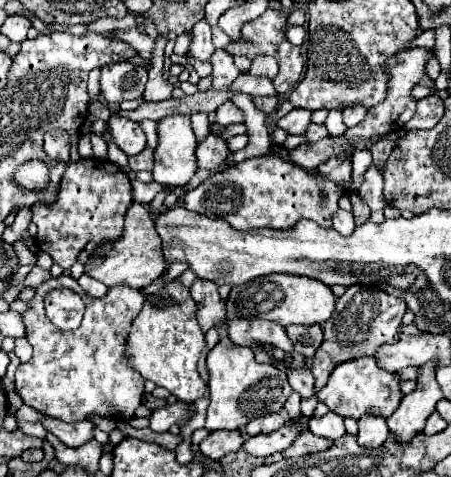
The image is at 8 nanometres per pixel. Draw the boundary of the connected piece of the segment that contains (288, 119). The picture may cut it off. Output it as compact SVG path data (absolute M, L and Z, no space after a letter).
M292 109L286 117L282 117L278 121L278 127L282 127L284 131L292 133L292 135L304 135L306 133L306 125L312 123L312 111L308 109Z

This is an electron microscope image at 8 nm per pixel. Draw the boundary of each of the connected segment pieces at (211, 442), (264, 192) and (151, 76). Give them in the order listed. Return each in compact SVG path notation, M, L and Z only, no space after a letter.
M212 431L202 443L200 451L210 459L222 459L230 451L238 451L244 445L240 431Z
M266 155L266 157L252 157L246 159L234 169L216 173L202 181L196 189L190 189L184 197L184 207L194 211L194 213L206 213L206 217L222 217L226 219L234 229L238 231L250 231L250 229L292 229L298 221L310 219L316 221L320 227L330 229L332 227L332 215L338 211L338 199L342 197L344 189L338 187L334 181L328 177L320 177L316 171L306 171L280 155Z
M154 55L152 57L152 69L148 71L148 83L146 83L146 89L144 89L144 101L146 103L156 103L156 101L164 101L164 99L170 99L172 97L172 83L164 77L162 73L162 67L164 67L164 57L162 55Z

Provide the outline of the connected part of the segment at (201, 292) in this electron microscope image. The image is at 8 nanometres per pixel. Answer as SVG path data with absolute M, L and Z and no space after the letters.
M196 279L190 287L192 299L198 303L198 323L208 331L212 325L224 323L224 301L218 295L218 287L212 281Z

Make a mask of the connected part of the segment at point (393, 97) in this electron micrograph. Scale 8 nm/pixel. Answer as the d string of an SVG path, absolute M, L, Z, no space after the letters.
M416 47L416 49L406 49L402 53L398 53L398 57L390 59L390 89L388 89L388 95L386 99L372 107L366 115L366 119L362 123L358 123L356 127L350 127L346 131L346 137L348 139L368 139L368 137L374 137L374 135L386 135L386 133L392 133L392 131L398 131L398 129L404 129L404 125L412 119L412 115L416 113L416 99L410 95L412 93L412 87L426 75L426 63L434 57L434 49L426 49L426 47Z

